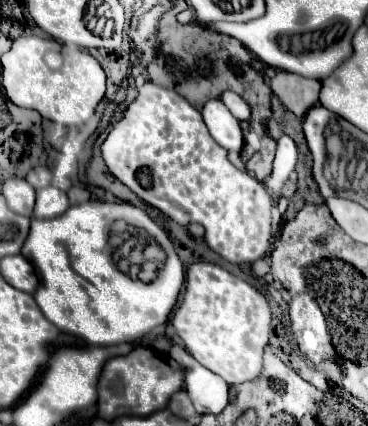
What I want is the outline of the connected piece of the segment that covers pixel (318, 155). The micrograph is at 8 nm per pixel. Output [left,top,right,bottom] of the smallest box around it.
[303,104,339,200]

